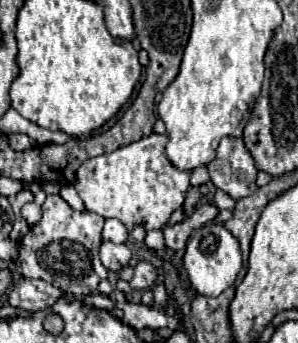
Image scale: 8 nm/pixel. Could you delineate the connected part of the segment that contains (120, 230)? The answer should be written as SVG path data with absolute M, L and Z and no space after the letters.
M105 220L105 228L103 228L103 240L109 240L113 244L125 244L127 240L127 228L119 222L119 220Z

